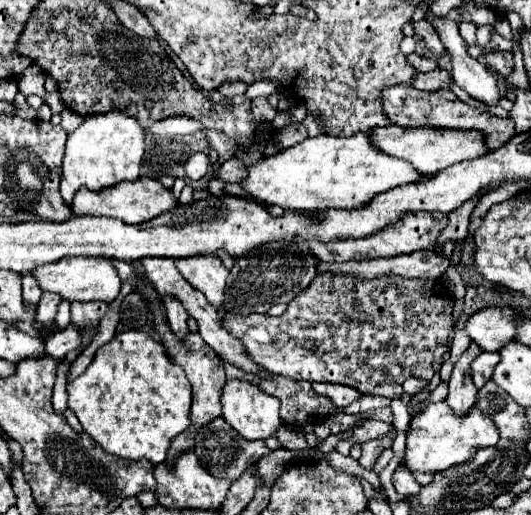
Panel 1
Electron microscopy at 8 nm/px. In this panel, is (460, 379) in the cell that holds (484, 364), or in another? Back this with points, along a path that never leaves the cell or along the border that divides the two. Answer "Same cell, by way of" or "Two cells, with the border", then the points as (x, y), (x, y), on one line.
Two cells, with the border (478, 389), (471, 377), (471, 363), (473, 362), (473, 359), (477, 358), (483, 351)

